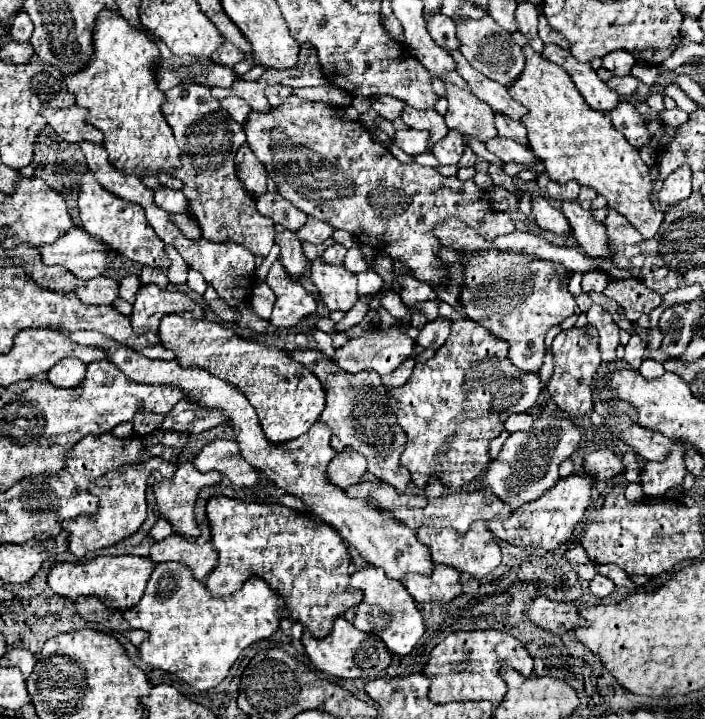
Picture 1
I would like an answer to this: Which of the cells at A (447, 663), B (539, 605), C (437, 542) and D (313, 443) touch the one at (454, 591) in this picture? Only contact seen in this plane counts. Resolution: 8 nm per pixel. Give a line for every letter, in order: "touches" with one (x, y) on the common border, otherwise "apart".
A: apart
B: apart
C: touches (450, 565)
D: touches (420, 574)

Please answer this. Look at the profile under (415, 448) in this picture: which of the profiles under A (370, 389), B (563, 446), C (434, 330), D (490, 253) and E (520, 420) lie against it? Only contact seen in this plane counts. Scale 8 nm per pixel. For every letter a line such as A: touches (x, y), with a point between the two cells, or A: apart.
A: touches (402, 430)
B: touches (486, 467)
C: touches (449, 330)
D: touches (502, 340)
E: touches (511, 414)

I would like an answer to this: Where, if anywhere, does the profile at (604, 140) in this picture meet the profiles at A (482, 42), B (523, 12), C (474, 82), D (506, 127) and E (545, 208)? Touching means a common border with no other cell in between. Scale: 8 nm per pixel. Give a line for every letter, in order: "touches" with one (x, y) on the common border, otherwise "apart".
A: touches (523, 68)
B: touches (534, 49)
C: touches (518, 102)
D: touches (526, 132)
E: apart

